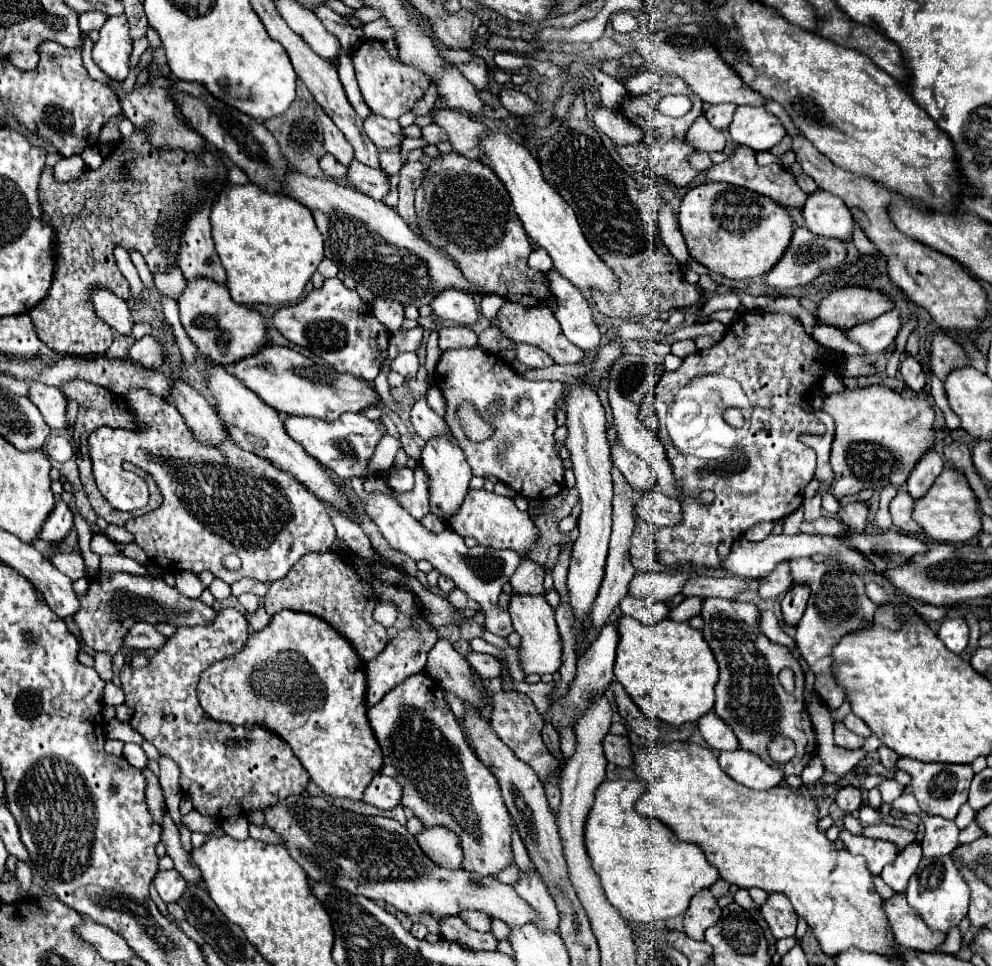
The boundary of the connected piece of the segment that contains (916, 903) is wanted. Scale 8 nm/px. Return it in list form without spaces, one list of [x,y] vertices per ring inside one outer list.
[[[949,855],[937,857],[937,859],[925,859],[923,857],[917,871],[909,879],[905,895],[907,895],[909,905],[923,917],[927,927],[941,931],[941,933],[949,933],[967,915],[969,889],[963,881],[961,873],[955,869]]]

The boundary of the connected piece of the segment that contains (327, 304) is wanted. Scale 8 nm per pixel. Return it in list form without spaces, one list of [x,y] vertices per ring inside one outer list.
[[[337,277],[325,279],[325,283],[319,289],[313,289],[305,301],[281,307],[273,315],[273,327],[291,343],[307,347],[327,361],[337,373],[351,373],[367,383],[373,383],[379,365],[387,357],[389,331],[375,319],[371,307],[361,301],[357,291],[345,287]]]

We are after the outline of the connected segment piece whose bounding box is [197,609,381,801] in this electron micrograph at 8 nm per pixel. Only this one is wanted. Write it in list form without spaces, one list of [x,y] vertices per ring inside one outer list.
[[[287,609],[273,615],[263,631],[249,635],[239,653],[217,661],[201,675],[197,695],[203,709],[213,719],[243,727],[261,725],[281,737],[309,771],[311,781],[327,795],[357,801],[361,799],[371,777],[381,769],[381,749],[369,727],[363,705],[365,671],[361,659],[351,645],[339,633],[335,633],[333,627],[315,615]]]

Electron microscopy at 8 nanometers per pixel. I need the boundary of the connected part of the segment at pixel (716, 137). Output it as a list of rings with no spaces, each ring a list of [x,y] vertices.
[[[701,115],[689,127],[683,143],[697,151],[711,153],[711,151],[721,151],[725,147],[725,135],[721,131],[717,131],[715,127],[711,127],[711,123]]]

